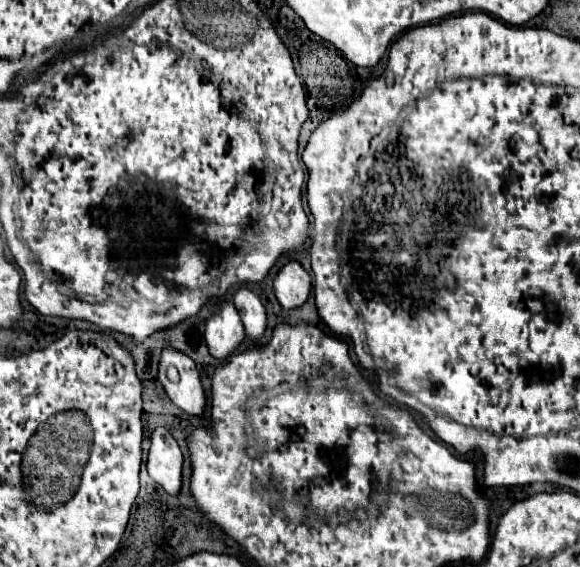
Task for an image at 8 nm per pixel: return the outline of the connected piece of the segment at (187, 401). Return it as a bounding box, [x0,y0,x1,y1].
[159,347,205,415]

